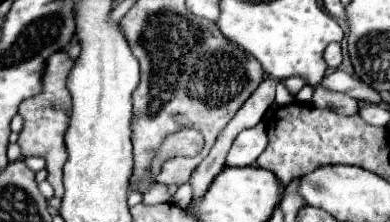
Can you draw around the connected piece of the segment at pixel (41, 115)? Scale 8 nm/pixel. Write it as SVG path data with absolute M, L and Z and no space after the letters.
M56 52L46 60L44 76L42 76L42 92L34 98L28 98L20 104L20 114L24 116L24 130L20 132L18 144L22 148L22 156L42 156L46 160L48 182L54 186L58 198L64 194L62 186L62 166L66 162L66 148L64 148L64 132L68 128L68 116L72 112L72 98L66 88L66 76L72 70L72 60L66 52Z

